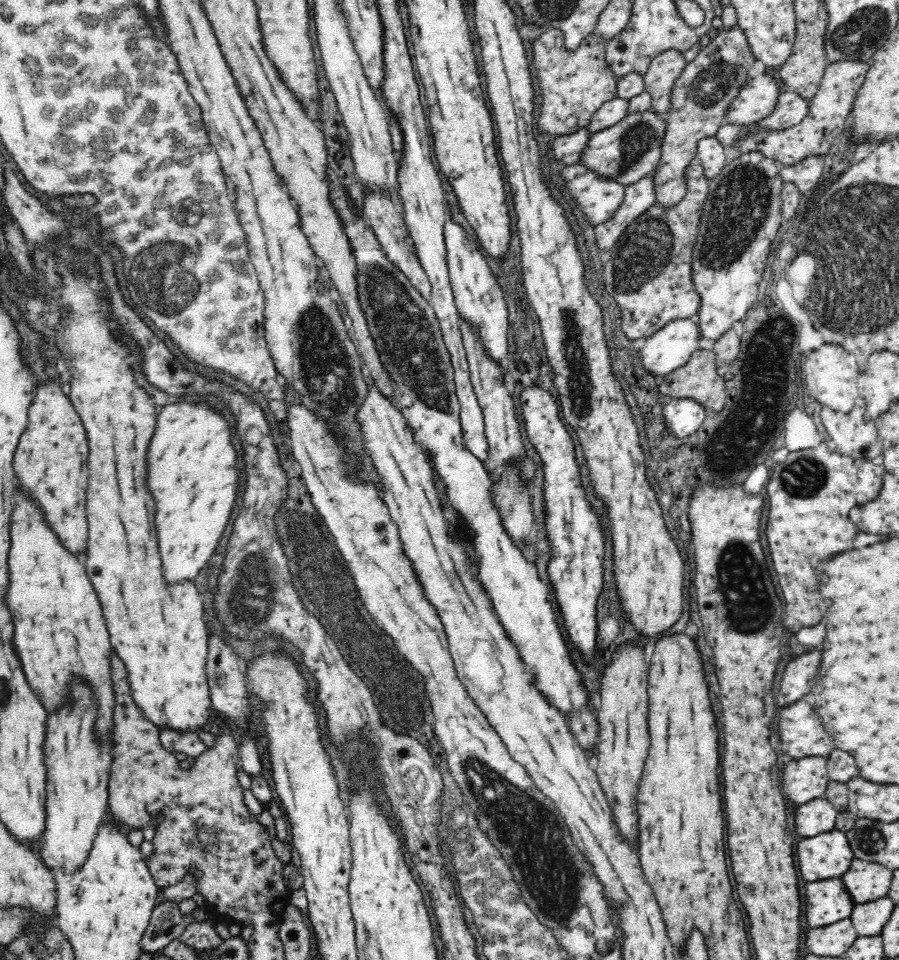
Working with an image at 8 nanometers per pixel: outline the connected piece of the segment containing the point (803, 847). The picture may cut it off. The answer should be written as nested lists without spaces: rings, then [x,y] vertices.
[[[834,828],[798,842],[798,868],[806,882],[841,877],[850,868],[854,854],[844,832]]]

